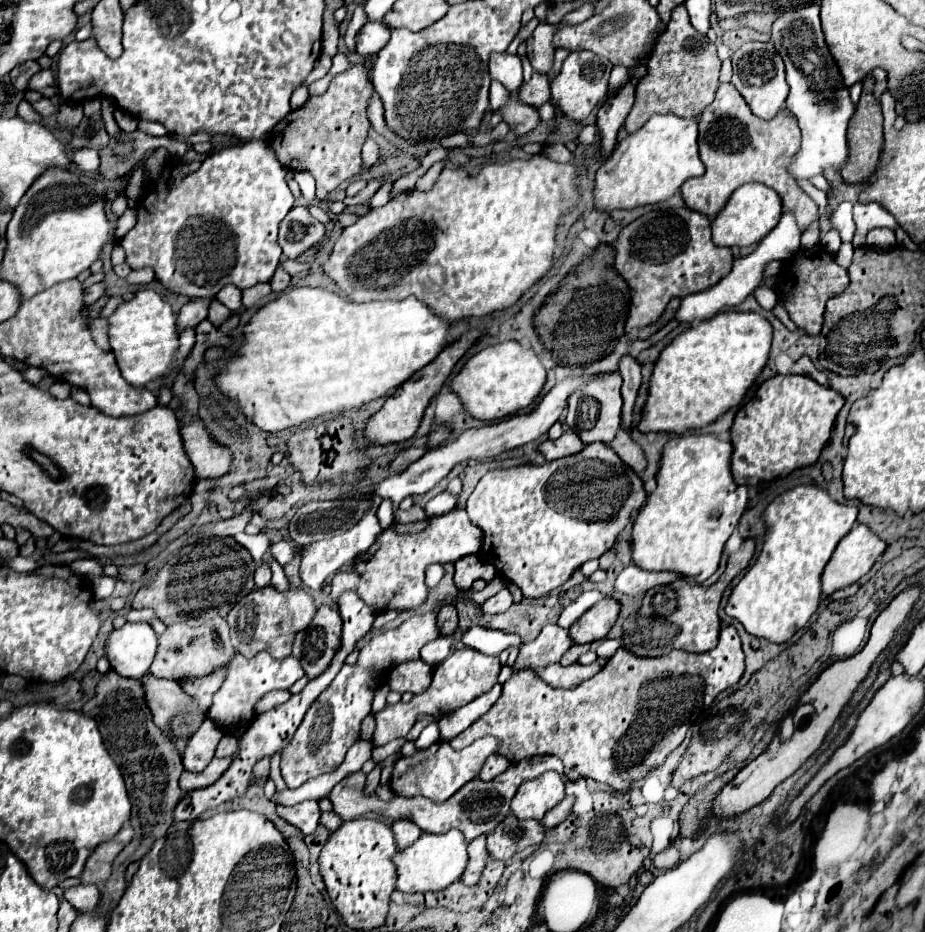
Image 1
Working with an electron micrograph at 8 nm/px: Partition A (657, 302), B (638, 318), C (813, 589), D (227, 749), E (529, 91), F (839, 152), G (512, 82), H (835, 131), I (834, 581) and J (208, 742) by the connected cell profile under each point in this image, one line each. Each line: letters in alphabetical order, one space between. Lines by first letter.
A B
C
D
E
F H
G
I
J

